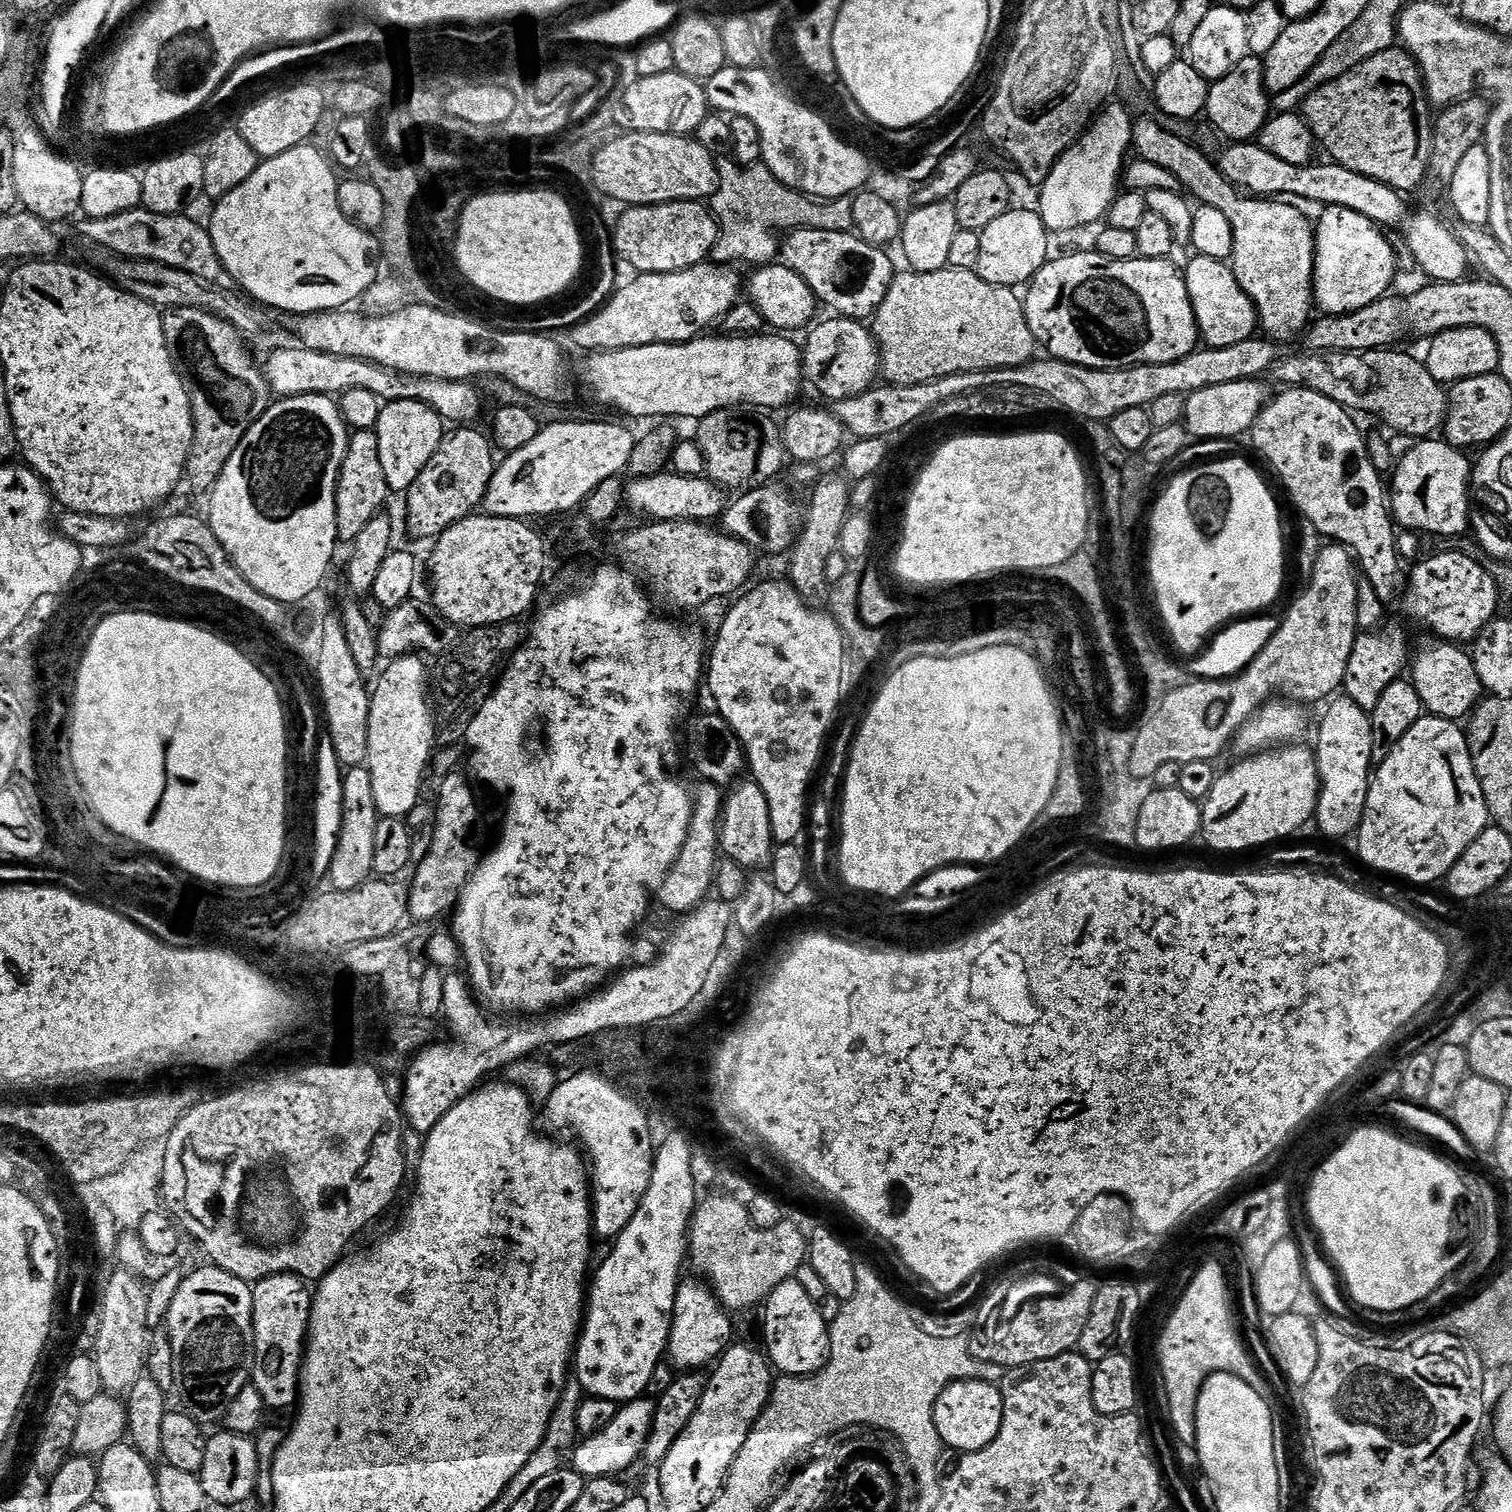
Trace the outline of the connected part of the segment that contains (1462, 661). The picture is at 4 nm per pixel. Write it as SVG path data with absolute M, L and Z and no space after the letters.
M1439 638L1428 639L1432 640L1422 641L1420 649L1417 652L1415 649L1410 660L1410 679L1414 690L1418 690L1418 698L1422 698L1427 715L1443 720L1467 721L1486 692L1479 681L1473 657L1467 651L1464 653L1459 643Z

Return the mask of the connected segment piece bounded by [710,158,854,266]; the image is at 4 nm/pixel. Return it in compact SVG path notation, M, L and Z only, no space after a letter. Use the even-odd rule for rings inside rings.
M724 158L718 164L720 170L720 184L716 192L710 197L710 209L715 216L719 232L717 244L711 252L711 259L718 264L729 266L739 265L739 260L751 266L763 266L777 259L782 237L796 228L813 228L814 230L834 230L835 232L850 232L854 229L854 210L844 206L841 212L835 212L835 207L824 202L817 202L811 196L803 196L793 188L787 188L763 163L755 164L752 168L741 168L735 160Z

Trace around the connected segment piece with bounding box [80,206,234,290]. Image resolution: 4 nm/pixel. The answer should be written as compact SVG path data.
M141 206L122 214L93 216L81 221L81 234L90 243L97 244L97 249L114 256L125 256L131 260L153 260L174 266L178 270L186 270L186 274L194 274L213 288L228 290L233 287L232 276L226 270L222 258L218 258L218 250L214 250L211 231L205 225L203 228L198 221L191 220L188 214L167 216Z

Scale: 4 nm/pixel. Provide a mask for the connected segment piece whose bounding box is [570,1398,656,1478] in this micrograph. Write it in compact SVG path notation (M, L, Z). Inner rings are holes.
M641 1398L639 1400L629 1400L627 1404L617 1407L614 1414L614 1422L610 1422L610 1426L606 1426L606 1430L598 1430L598 1434L583 1437L573 1447L570 1453L571 1467L575 1468L581 1476L585 1478L616 1478L631 1466L635 1460L639 1461L644 1453L644 1446L648 1441L648 1435L652 1429L654 1422L654 1414L656 1413L656 1405L651 1399Z

